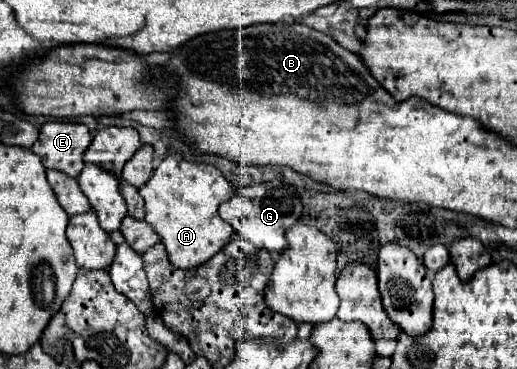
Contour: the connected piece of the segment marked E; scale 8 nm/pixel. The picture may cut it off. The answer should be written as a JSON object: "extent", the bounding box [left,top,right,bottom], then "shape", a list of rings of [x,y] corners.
{"extent":[32,122,92,178],"shape":[[[46,122],[40,128],[40,136],[32,146],[42,158],[44,168],[60,170],[72,178],[84,168],[84,152],[92,142],[92,134],[84,124],[74,122]]]}

